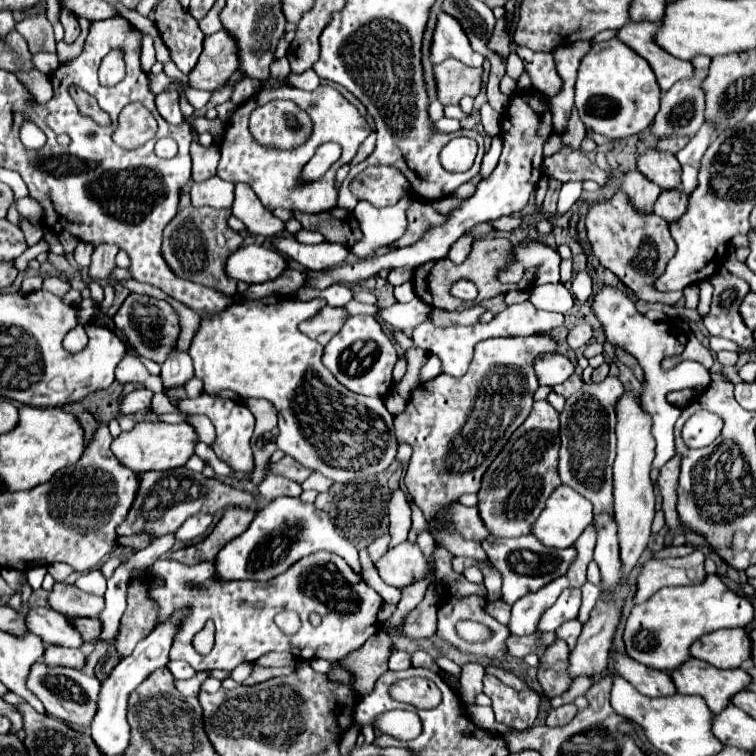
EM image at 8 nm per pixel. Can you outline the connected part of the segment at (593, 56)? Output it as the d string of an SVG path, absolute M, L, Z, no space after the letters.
M618 39L592 45L578 67L574 105L586 127L610 139L636 135L652 125L660 109L660 87L650 65Z

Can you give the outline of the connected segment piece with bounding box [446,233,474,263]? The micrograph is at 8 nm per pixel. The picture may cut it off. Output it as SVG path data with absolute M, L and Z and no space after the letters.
M466 233L464 237L460 237L460 239L452 245L452 249L448 251L446 257L452 259L454 263L462 263L462 261L468 257L468 253L470 253L472 241L474 241L474 235L472 235L472 233Z

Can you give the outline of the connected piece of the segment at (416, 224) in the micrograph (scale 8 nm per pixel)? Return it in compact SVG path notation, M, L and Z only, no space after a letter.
M414 201L412 207L408 207L406 217L408 217L408 229L406 229L406 233L404 233L398 241L390 243L388 249L406 247L406 245L418 241L426 229L444 223L444 215L436 213L436 211L432 209L432 205L428 205L428 203L420 203L420 201Z

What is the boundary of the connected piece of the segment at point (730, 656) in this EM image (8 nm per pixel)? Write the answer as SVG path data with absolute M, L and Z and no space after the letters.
M718 629L694 641L690 655L718 669L734 669L750 657L750 639L744 629Z

